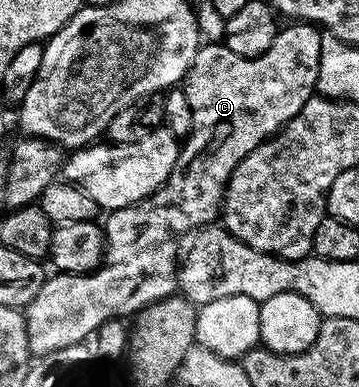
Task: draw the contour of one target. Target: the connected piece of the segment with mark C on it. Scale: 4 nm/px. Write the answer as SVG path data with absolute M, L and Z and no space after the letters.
M291 21L286 24L279 32L277 37L273 37L273 45L269 45L269 49L265 49L265 53L261 53L257 57L250 59L249 57L241 57L237 53L233 53L222 43L204 42L200 46L199 51L193 57L193 65L187 70L187 74L183 77L181 89L185 93L185 97L189 97L189 109L193 109L193 125L191 132L182 140L179 156L173 165L173 169L169 173L169 177L161 186L154 191L148 199L142 199L139 203L134 203L128 207L122 207L116 211L110 212L106 216L105 222L105 254L103 262L96 267L94 271L89 271L85 275L65 275L55 273L44 282L43 288L37 293L37 297L33 297L33 301L27 304L23 320L25 321L25 329L28 331L28 347L32 356L47 355L54 356L56 351L65 349L69 345L77 345L84 341L90 340L95 334L95 330L101 325L105 325L105 321L117 319L120 317L134 316L136 311L142 307L148 307L151 303L155 303L158 299L165 299L169 295L176 294L177 291L177 255L175 259L175 239L171 235L183 235L194 233L204 227L210 227L220 218L223 210L223 194L227 191L227 182L231 179L233 169L237 169L237 165L245 157L249 157L249 153L253 153L253 149L257 149L266 139L276 135L290 119L297 117L297 113L301 113L301 109L305 105L305 101L309 101L317 91L317 73L321 65L321 41L324 32L318 26L312 25L306 21Z

